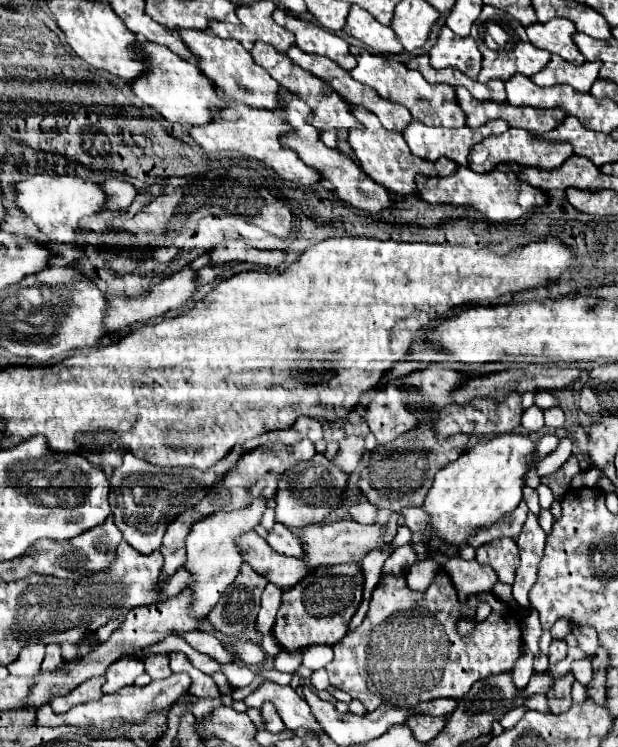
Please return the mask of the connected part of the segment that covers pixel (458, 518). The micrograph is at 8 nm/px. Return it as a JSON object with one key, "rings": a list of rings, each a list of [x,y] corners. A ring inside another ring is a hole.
{"rings":[[[500,434],[476,444],[456,462],[438,470],[422,504],[422,510],[430,516],[428,536],[464,546],[470,536],[478,534],[480,530],[488,530],[506,512],[514,510],[522,500],[522,478],[534,460],[532,452],[534,442],[526,436]]]}

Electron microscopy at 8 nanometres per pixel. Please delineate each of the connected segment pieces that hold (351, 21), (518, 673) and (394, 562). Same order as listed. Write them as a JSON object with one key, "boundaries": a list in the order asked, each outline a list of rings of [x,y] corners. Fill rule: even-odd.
{"boundaries":[[[[352,6],[344,32],[348,36],[358,38],[366,48],[372,48],[376,54],[400,54],[404,52],[404,46],[396,38],[396,32],[390,26],[384,26],[376,22],[368,12],[364,12],[360,6]]],[[[524,648],[524,652],[522,652],[522,658],[518,658],[516,666],[512,668],[512,676],[514,676],[514,680],[516,680],[516,684],[518,684],[520,688],[524,688],[524,686],[528,684],[530,676],[534,674],[532,662],[534,662],[534,656],[532,656],[532,652],[530,652],[528,648]]],[[[404,544],[394,548],[394,552],[388,556],[388,560],[382,566],[382,576],[398,576],[404,578],[408,574],[408,568],[416,562],[416,552],[412,544]],[[392,572],[392,574],[386,574]]]]}

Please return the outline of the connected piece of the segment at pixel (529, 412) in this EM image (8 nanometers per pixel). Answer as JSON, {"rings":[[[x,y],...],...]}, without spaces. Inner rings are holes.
{"rings":[[[534,405],[525,410],[521,417],[521,425],[529,432],[541,430],[544,427],[543,410]]]}

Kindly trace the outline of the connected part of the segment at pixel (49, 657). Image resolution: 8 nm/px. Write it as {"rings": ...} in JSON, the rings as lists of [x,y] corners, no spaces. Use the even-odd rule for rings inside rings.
{"rings":[[[48,644],[46,648],[46,654],[42,660],[42,666],[40,666],[40,674],[46,670],[54,670],[58,664],[62,664],[64,658],[62,658],[62,646],[60,644]]]}

